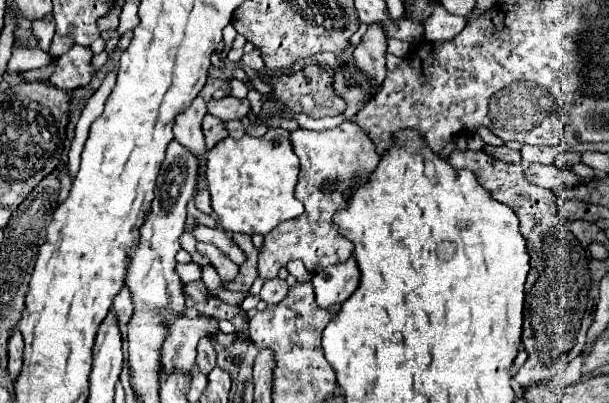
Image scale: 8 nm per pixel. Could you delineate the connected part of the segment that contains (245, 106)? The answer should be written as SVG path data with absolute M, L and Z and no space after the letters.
M224 97L220 101L210 101L208 103L208 113L222 119L222 121L232 121L232 119L242 119L250 113L250 103L248 99L236 99L236 97Z

